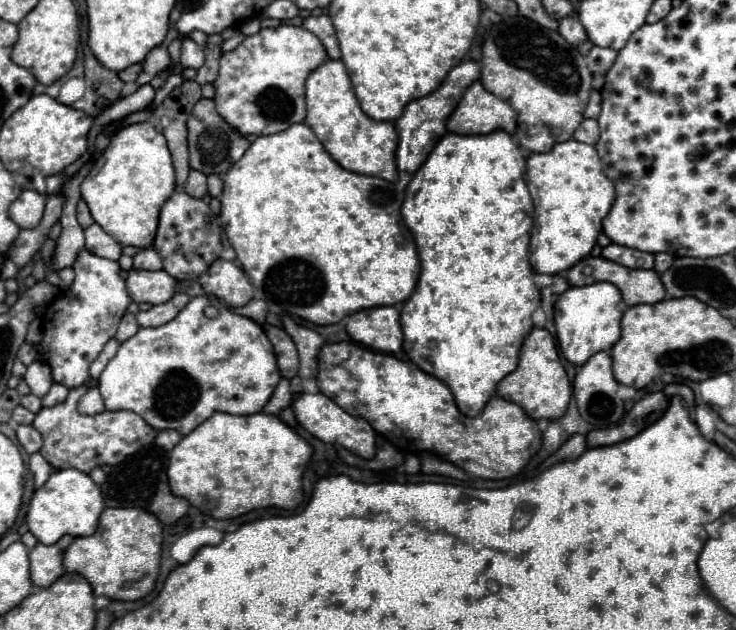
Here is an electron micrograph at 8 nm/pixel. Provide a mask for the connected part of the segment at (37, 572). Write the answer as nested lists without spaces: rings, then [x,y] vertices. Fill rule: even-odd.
[[[64,535],[58,543],[54,545],[42,545],[38,543],[30,551],[30,577],[36,587],[50,587],[60,575],[64,573],[62,567],[62,557],[66,547],[74,541],[72,535]]]

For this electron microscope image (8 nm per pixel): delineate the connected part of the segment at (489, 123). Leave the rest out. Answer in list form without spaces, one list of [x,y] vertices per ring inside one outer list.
[[[474,81],[450,115],[448,131],[458,135],[486,135],[498,129],[514,133],[516,111],[504,99],[486,91],[480,81]]]

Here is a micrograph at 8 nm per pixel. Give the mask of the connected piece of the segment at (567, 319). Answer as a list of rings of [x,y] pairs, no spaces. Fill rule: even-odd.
[[[592,283],[586,287],[570,287],[564,291],[554,305],[554,325],[556,339],[562,355],[572,365],[582,365],[590,355],[598,351],[608,351],[620,339],[620,305],[622,295],[612,283]]]

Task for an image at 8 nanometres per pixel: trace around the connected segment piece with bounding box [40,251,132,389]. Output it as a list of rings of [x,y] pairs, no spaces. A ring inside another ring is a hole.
[[[80,251],[72,269],[76,273],[72,287],[46,309],[48,315],[44,317],[44,339],[40,343],[44,349],[44,359],[52,369],[54,381],[66,385],[68,389],[86,383],[90,363],[116,335],[118,323],[132,301],[126,291],[126,283],[120,277],[120,267],[116,261]]]

